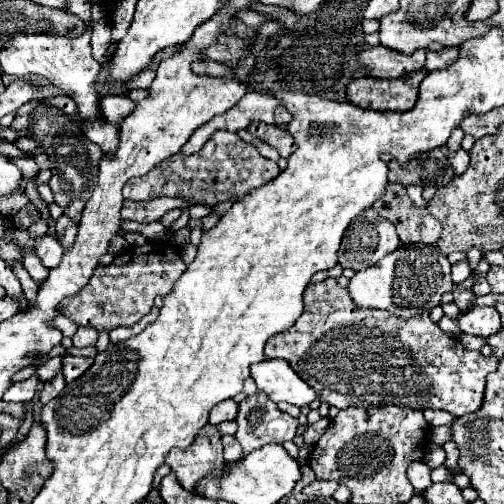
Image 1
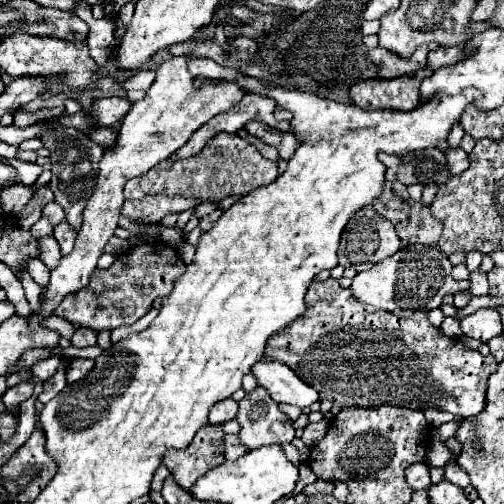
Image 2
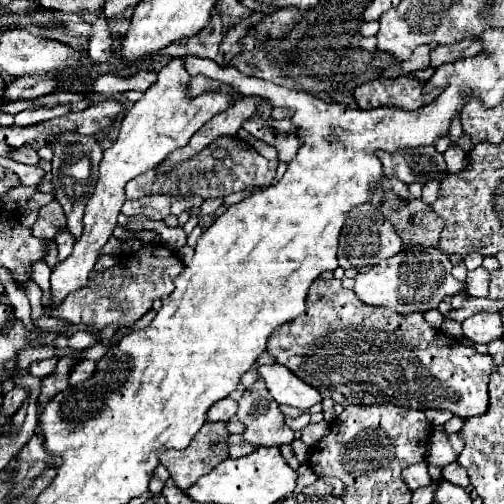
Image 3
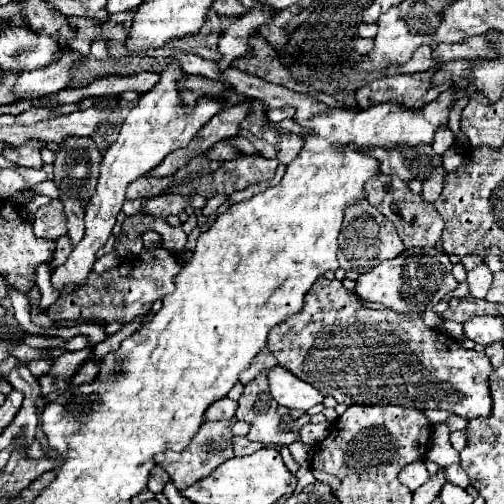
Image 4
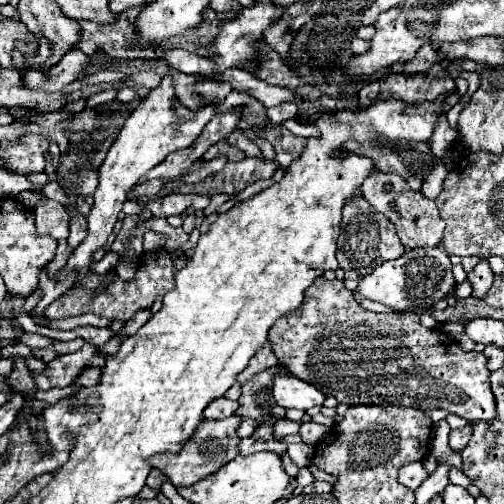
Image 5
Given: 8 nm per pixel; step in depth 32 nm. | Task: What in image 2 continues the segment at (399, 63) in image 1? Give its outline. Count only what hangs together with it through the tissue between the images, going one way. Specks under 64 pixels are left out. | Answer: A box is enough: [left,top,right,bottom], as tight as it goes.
[368,46,428,78]

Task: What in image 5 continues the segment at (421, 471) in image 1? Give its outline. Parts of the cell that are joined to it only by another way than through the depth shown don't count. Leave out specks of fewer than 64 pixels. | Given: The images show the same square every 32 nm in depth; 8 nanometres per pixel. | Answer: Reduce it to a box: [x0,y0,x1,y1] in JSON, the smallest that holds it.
[398,462,428,490]

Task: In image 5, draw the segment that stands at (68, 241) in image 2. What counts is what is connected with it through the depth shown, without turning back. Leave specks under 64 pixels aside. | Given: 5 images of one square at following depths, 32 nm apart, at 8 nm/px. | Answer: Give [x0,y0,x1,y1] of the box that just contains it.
[46,240,72,280]

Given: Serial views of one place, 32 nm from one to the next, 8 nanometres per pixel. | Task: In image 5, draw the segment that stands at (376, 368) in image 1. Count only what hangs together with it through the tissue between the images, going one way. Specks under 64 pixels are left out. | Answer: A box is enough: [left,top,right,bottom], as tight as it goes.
[268,278,496,422]

